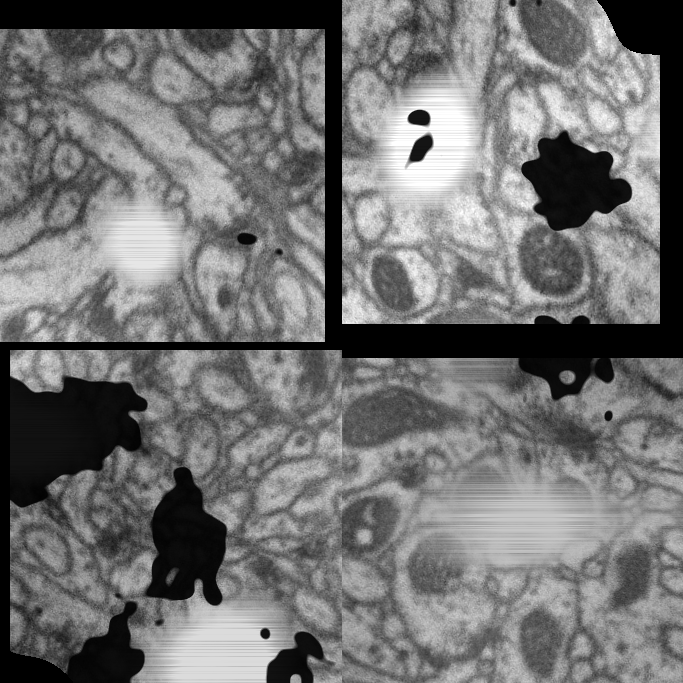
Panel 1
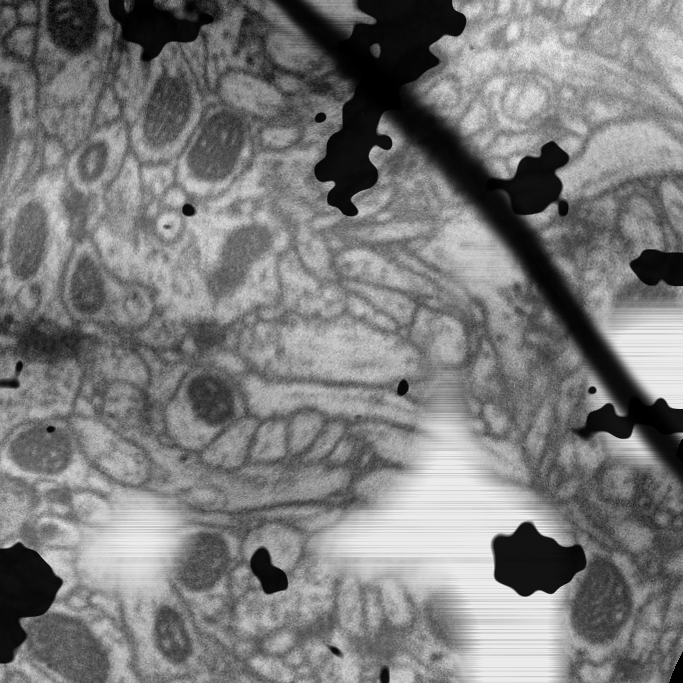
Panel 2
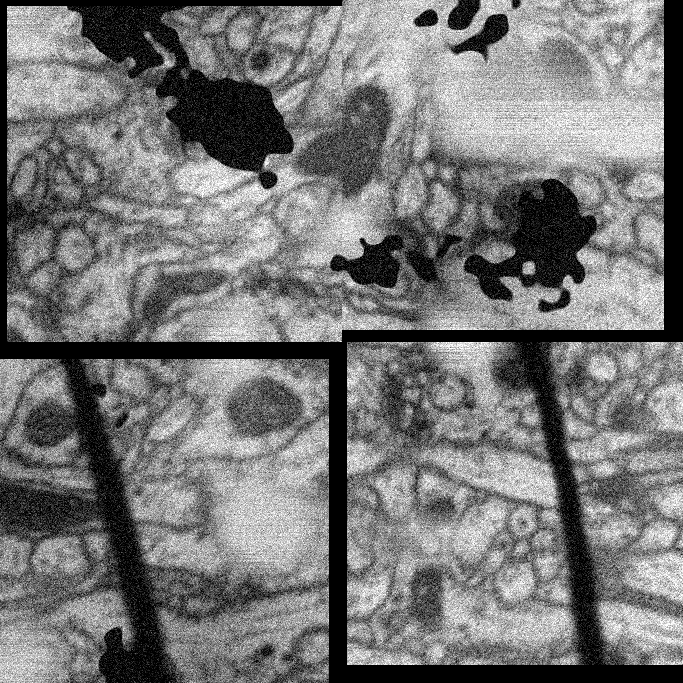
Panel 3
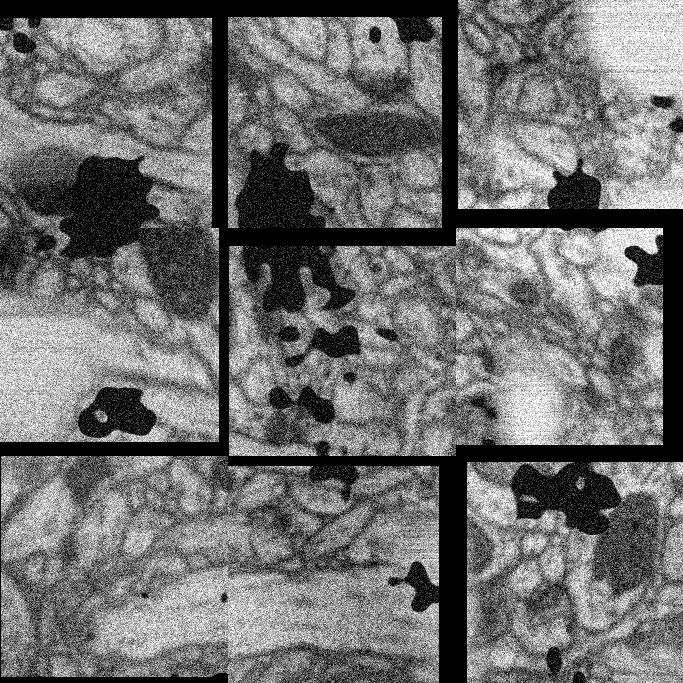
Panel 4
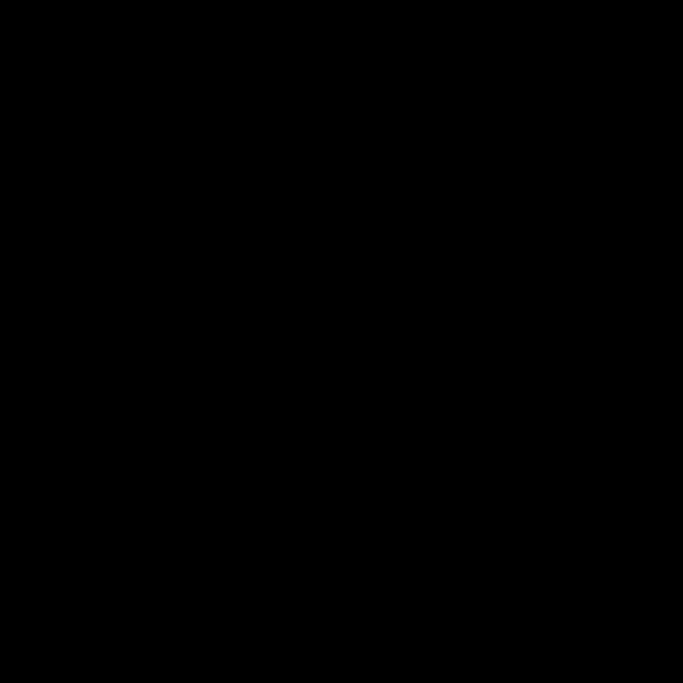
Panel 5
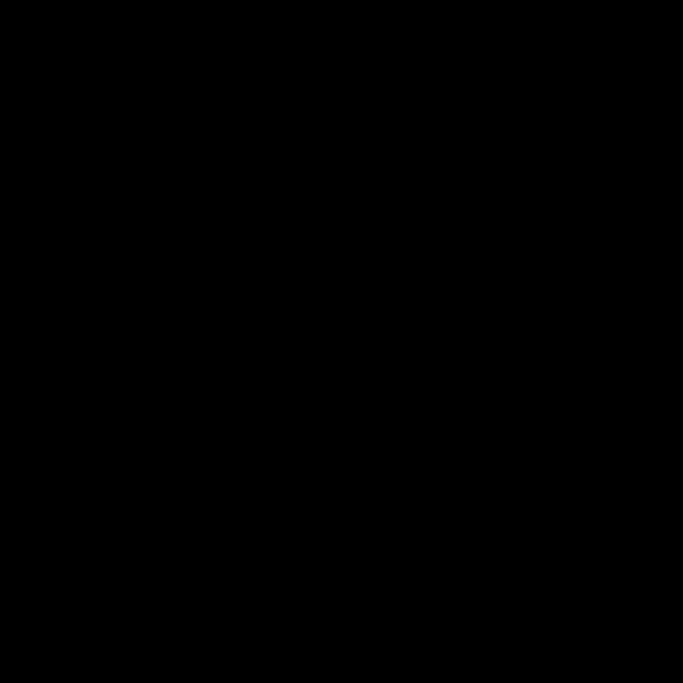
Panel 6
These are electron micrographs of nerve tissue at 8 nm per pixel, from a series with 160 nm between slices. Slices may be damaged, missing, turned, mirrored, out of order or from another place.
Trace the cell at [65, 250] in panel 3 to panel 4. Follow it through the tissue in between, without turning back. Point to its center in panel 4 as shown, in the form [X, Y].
[580, 249]

